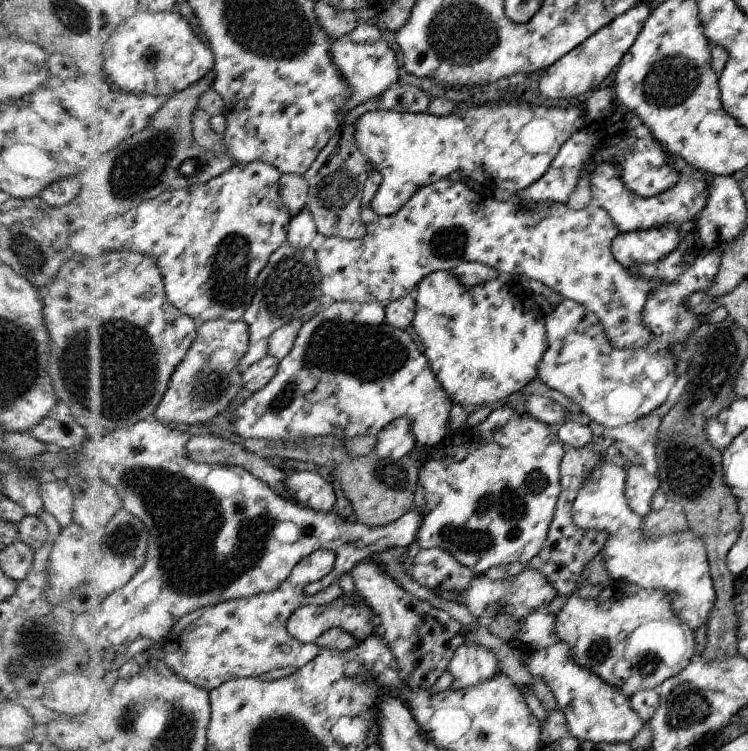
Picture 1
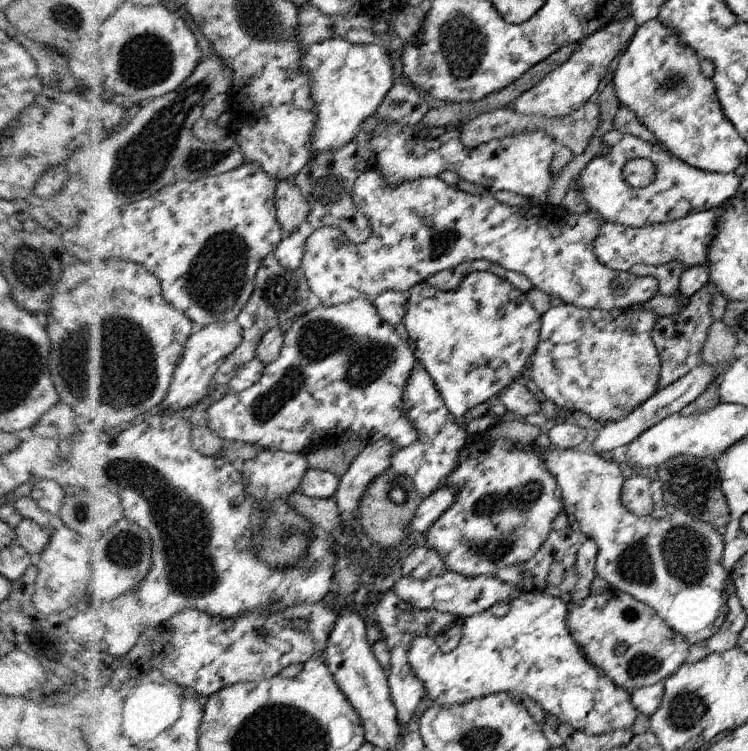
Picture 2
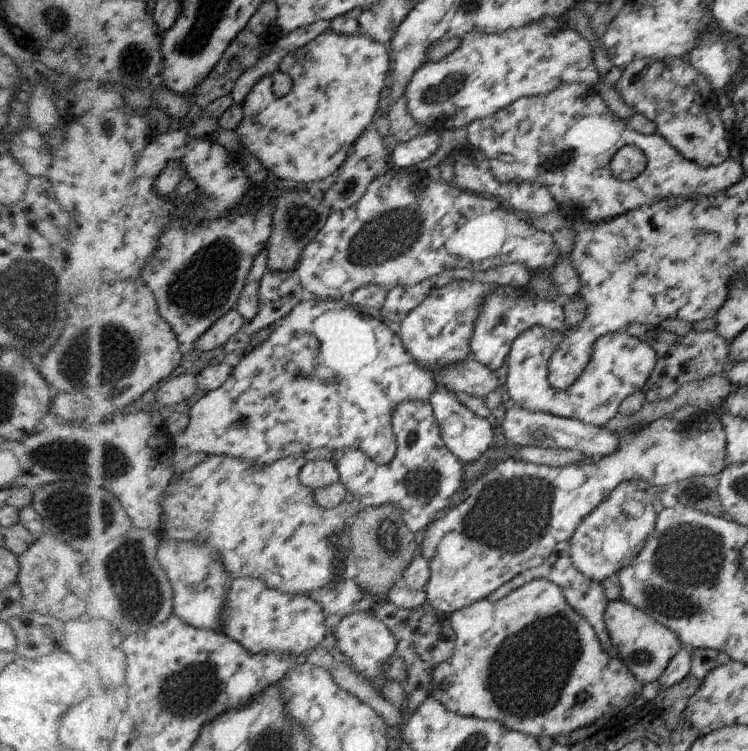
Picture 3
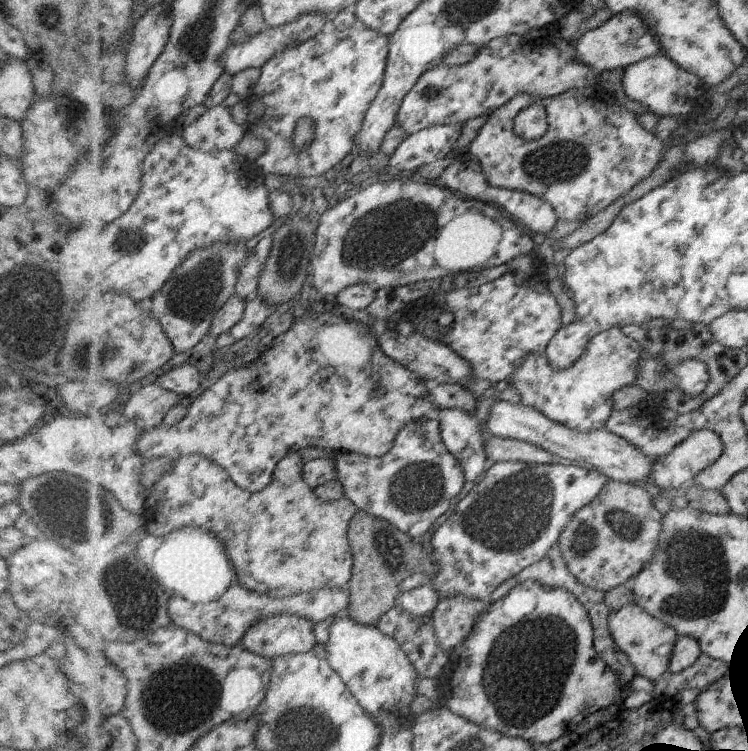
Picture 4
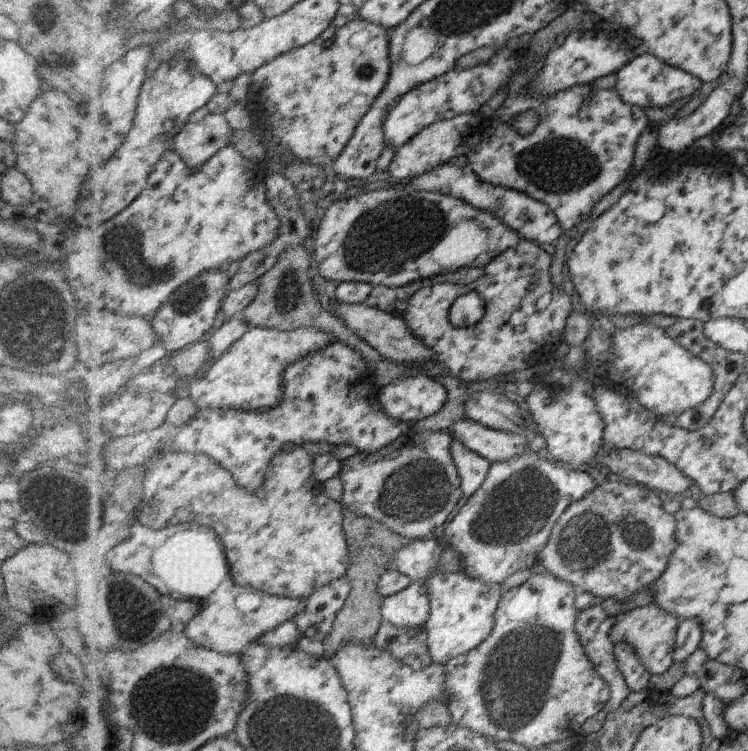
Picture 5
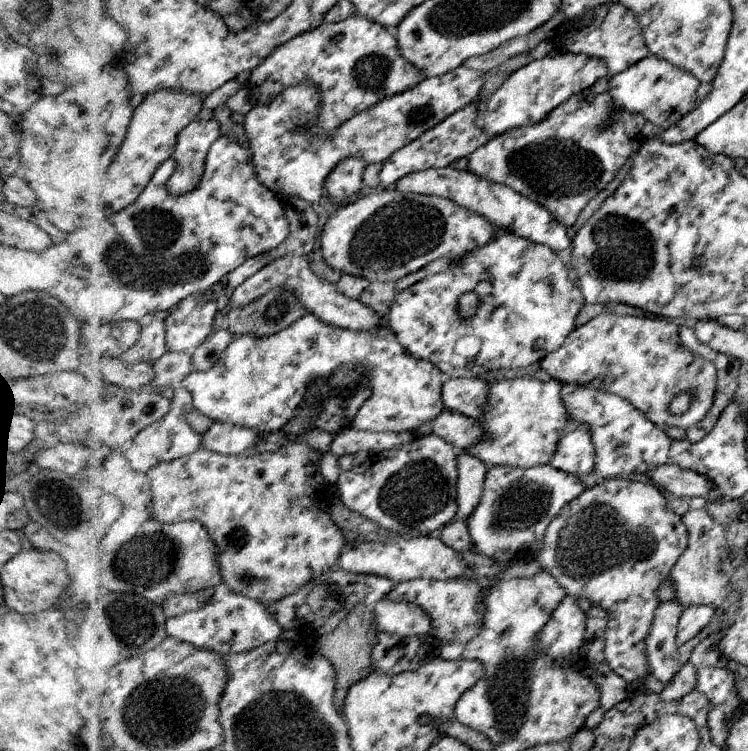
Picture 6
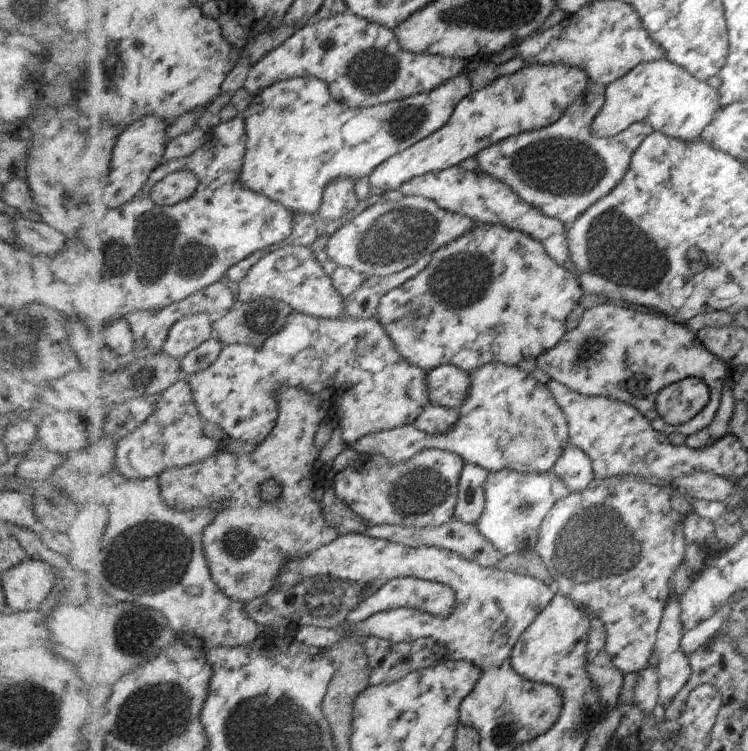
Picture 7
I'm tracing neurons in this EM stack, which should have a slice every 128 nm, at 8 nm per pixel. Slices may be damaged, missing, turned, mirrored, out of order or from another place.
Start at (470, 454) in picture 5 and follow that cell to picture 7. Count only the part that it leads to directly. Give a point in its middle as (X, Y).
(471, 501)

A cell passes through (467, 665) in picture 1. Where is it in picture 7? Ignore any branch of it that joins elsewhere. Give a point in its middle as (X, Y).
(495, 608)

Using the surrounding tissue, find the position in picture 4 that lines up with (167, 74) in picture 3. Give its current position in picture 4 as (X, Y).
(167, 74)

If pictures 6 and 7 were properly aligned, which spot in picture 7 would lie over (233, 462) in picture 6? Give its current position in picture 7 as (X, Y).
(233, 462)

